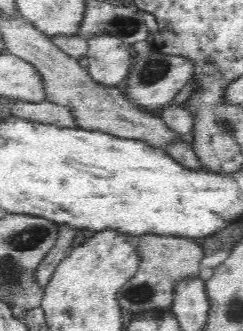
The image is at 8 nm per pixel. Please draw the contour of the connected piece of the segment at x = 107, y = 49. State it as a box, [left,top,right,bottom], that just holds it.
[87,34,132,87]

